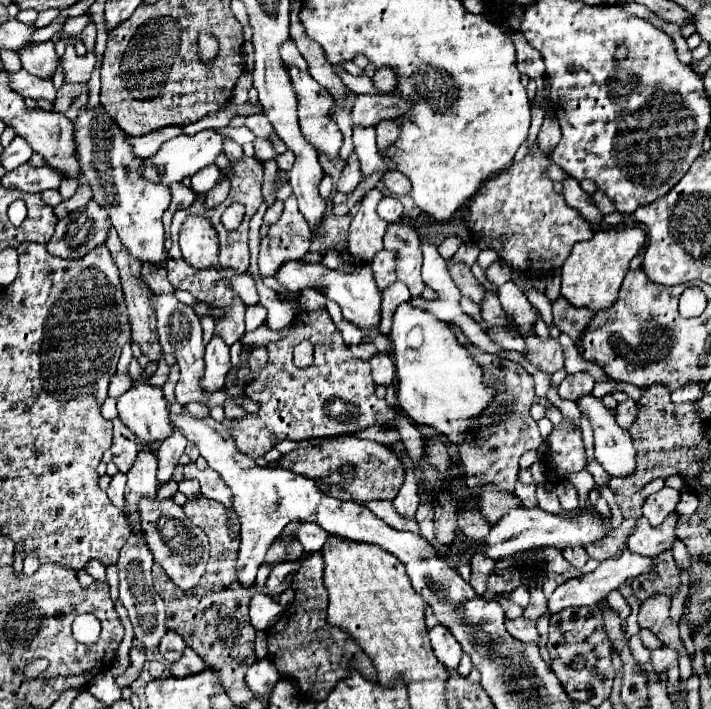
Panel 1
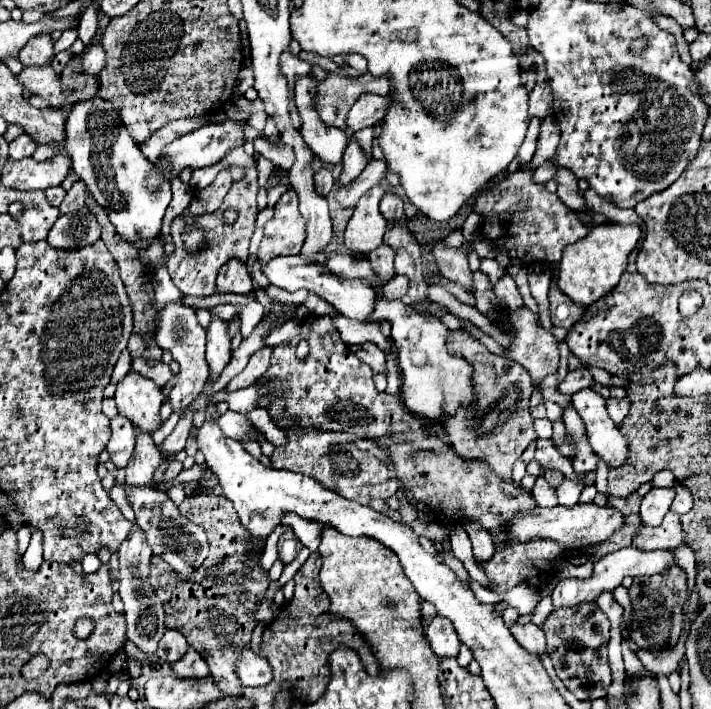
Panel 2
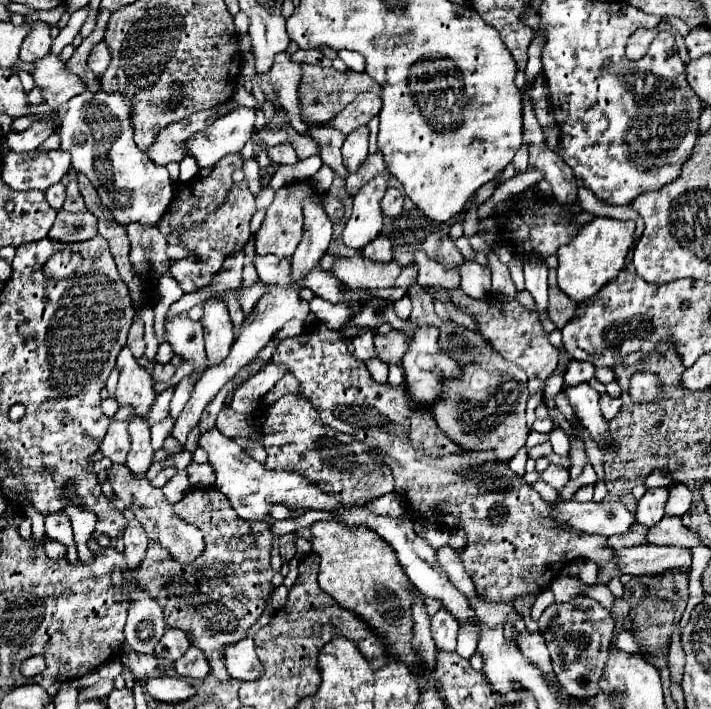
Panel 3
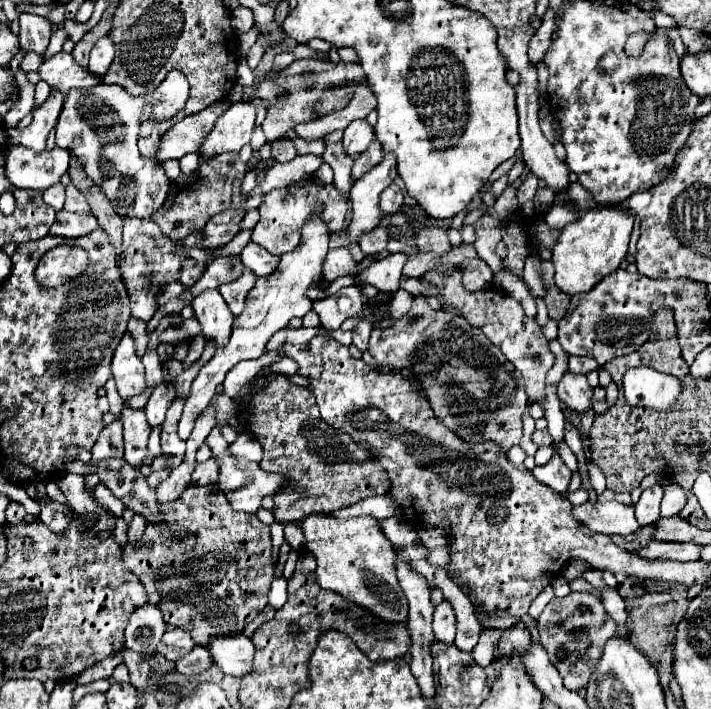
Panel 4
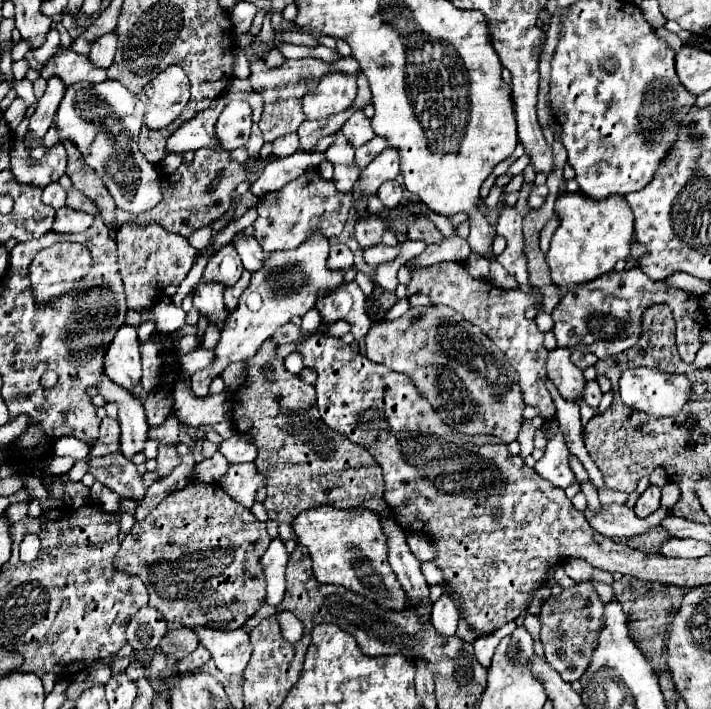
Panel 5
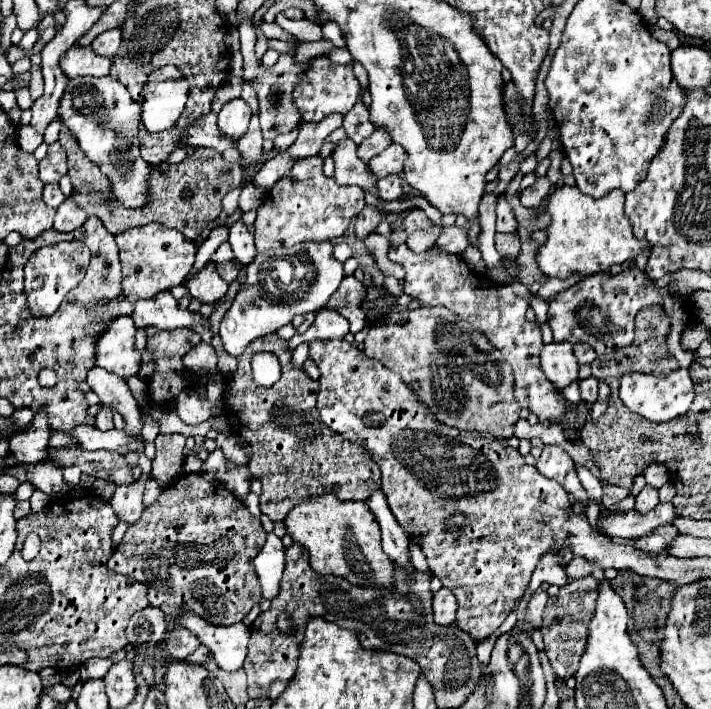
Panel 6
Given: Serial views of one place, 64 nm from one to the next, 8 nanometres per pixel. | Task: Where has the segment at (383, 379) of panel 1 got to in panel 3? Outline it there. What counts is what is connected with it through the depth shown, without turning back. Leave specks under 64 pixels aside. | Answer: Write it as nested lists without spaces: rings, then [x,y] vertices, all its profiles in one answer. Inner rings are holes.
[[[362,328],[360,334],[354,338],[354,354],[362,362],[368,358],[374,358],[374,344],[372,344],[372,328]]]

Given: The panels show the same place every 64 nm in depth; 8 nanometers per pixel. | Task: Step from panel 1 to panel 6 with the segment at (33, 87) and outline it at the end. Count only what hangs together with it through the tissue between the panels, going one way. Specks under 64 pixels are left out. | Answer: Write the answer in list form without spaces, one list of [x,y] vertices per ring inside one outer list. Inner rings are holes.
[[[72,46],[60,58],[60,66],[68,78],[72,76],[106,76],[112,68],[110,56],[98,56],[92,46]]]

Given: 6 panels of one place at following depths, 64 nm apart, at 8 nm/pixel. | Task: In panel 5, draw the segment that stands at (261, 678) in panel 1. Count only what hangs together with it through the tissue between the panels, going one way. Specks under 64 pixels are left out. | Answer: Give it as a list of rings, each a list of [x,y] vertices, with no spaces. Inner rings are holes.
[[[196,626],[194,632],[200,638],[200,644],[208,648],[214,658],[214,664],[224,674],[242,674],[250,654],[250,638],[244,628],[236,630],[212,630],[206,626]]]

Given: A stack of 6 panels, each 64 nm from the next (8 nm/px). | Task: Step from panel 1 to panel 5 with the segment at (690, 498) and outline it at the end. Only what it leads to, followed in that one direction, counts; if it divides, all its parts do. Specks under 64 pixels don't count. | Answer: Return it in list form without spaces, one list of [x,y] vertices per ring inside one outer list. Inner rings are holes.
[[[668,482],[668,484],[662,488],[662,506],[670,510],[670,508],[674,506],[674,502],[678,500],[678,496],[680,496],[678,486],[676,486],[674,482]]]

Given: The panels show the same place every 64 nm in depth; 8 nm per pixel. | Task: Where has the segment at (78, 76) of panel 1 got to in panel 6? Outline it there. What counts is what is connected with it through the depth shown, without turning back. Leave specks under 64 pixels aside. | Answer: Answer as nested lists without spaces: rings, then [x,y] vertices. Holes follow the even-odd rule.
[[[112,28],[94,38],[92,48],[102,56],[114,56],[122,44],[122,28]]]

